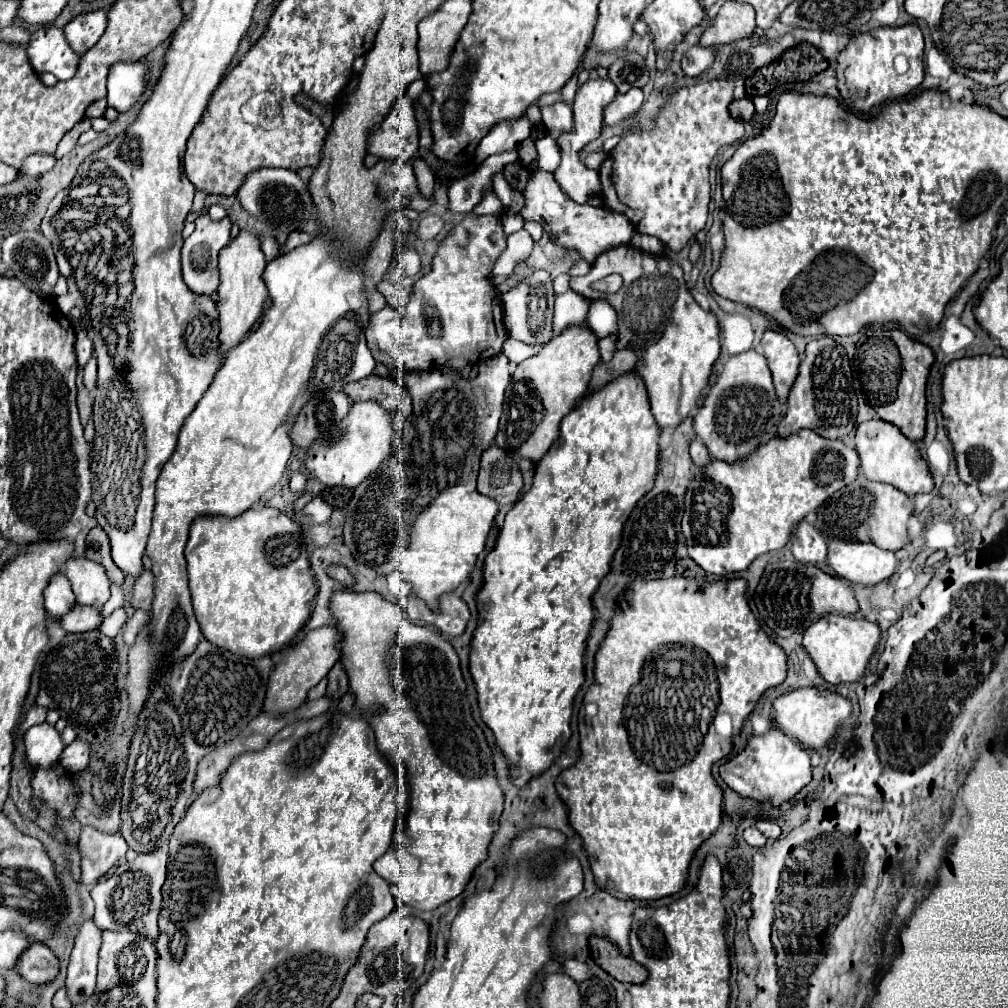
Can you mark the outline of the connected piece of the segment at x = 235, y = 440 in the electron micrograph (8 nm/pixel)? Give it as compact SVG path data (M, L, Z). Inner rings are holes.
M326 230L312 234L308 244L298 246L296 250L268 262L264 270L264 280L266 280L268 296L272 304L268 310L262 312L260 328L226 354L224 364L216 372L210 388L204 392L194 412L186 418L180 430L178 446L172 458L164 464L158 484L156 484L156 508L154 508L154 518L152 518L152 532L146 546L146 554L152 560L152 572L154 572L154 584L156 584L150 632L142 634L128 654L130 674L128 674L126 688L128 688L130 706L132 706L130 708L130 734L126 738L120 736L114 742L112 752L104 756L104 762L108 764L108 768L98 774L98 778L102 780L106 802L110 802L120 792L136 716L148 696L148 686L154 682L154 674L158 672L160 660L180 660L188 656L196 648L198 640L202 638L194 610L192 610L192 596L188 588L188 574L186 574L184 558L172 558L172 556L182 556L186 538L188 538L188 528L200 516L236 518L244 514L246 510L250 510L256 502L260 502L260 498L280 482L286 470L286 462L292 454L290 430L292 430L292 424L296 422L296 416L304 408L304 404L316 392L322 392L322 390L340 392L344 384L362 380L374 372L376 360L370 354L366 346L366 338L364 338L364 328L370 316L368 296L364 290L364 282L368 278L364 272L364 266L366 266L364 256L354 260L352 254L342 246L342 240L336 236L330 236L330 232Z

